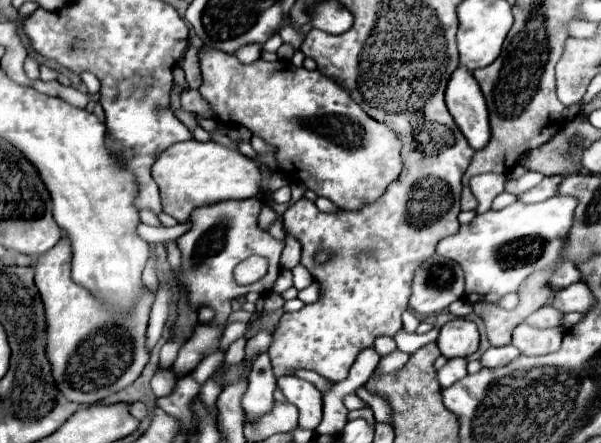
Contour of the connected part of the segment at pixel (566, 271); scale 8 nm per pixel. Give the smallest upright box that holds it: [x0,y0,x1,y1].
[550,263,584,289]

